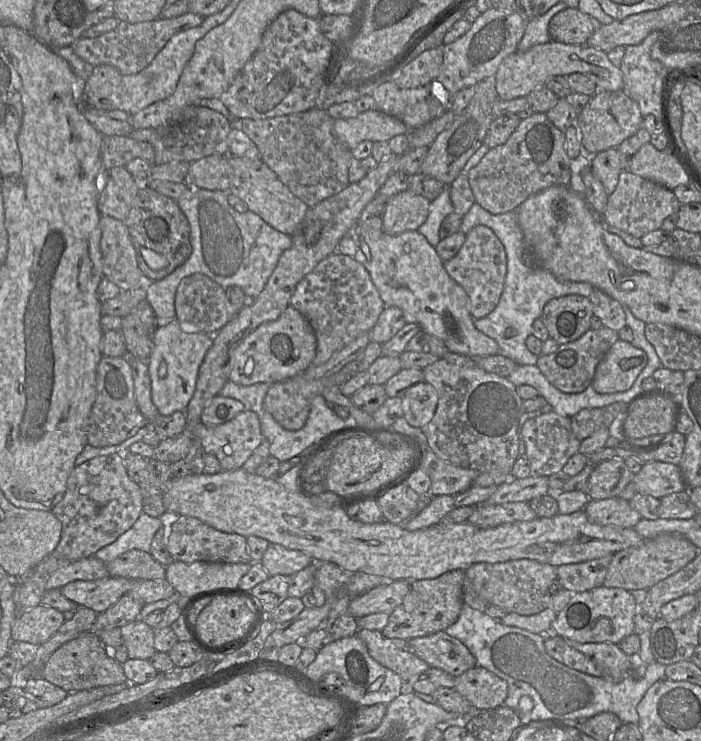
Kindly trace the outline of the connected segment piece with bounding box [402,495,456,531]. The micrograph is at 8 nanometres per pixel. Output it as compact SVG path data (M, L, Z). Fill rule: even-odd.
M432 496L428 504L402 526L408 531L428 528L441 522L455 508L455 496Z

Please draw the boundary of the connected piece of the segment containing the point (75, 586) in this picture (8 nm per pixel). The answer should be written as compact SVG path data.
M111 576L91 581L77 580L61 587L60 591L77 606L90 608L99 614L130 592L134 581L141 580Z

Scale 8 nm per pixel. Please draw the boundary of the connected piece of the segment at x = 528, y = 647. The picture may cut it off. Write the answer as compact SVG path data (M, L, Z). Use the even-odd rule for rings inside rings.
M463 604L458 620L446 628L445 632L451 637L462 641L471 651L476 659L476 663L491 672L495 673L508 683L508 695L504 705L516 711L521 719L519 712L520 700L523 696L529 696L533 701L533 707L530 712L524 714L522 722L527 720L552 721L566 720L574 718L590 718L603 712L612 712L616 714L623 723L639 723L639 714L637 706L643 699L647 690L658 680L666 677L665 669L667 665L653 661L645 666L645 674L640 679L635 679L628 674L620 682L612 682L604 677L592 676L575 669L572 669L554 658L552 658L545 649L546 635L533 633L522 628L507 626L500 620Z

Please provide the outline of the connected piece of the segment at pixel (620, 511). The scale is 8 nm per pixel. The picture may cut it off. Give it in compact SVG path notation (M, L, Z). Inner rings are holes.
M619 496L589 500L584 511L589 520L596 524L621 528L635 528L642 519L641 515L631 507L630 502Z

